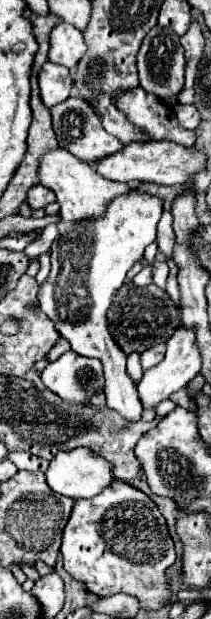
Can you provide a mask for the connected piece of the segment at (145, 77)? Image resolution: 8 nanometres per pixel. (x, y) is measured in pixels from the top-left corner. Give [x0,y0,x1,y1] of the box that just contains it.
[138,25,184,103]

